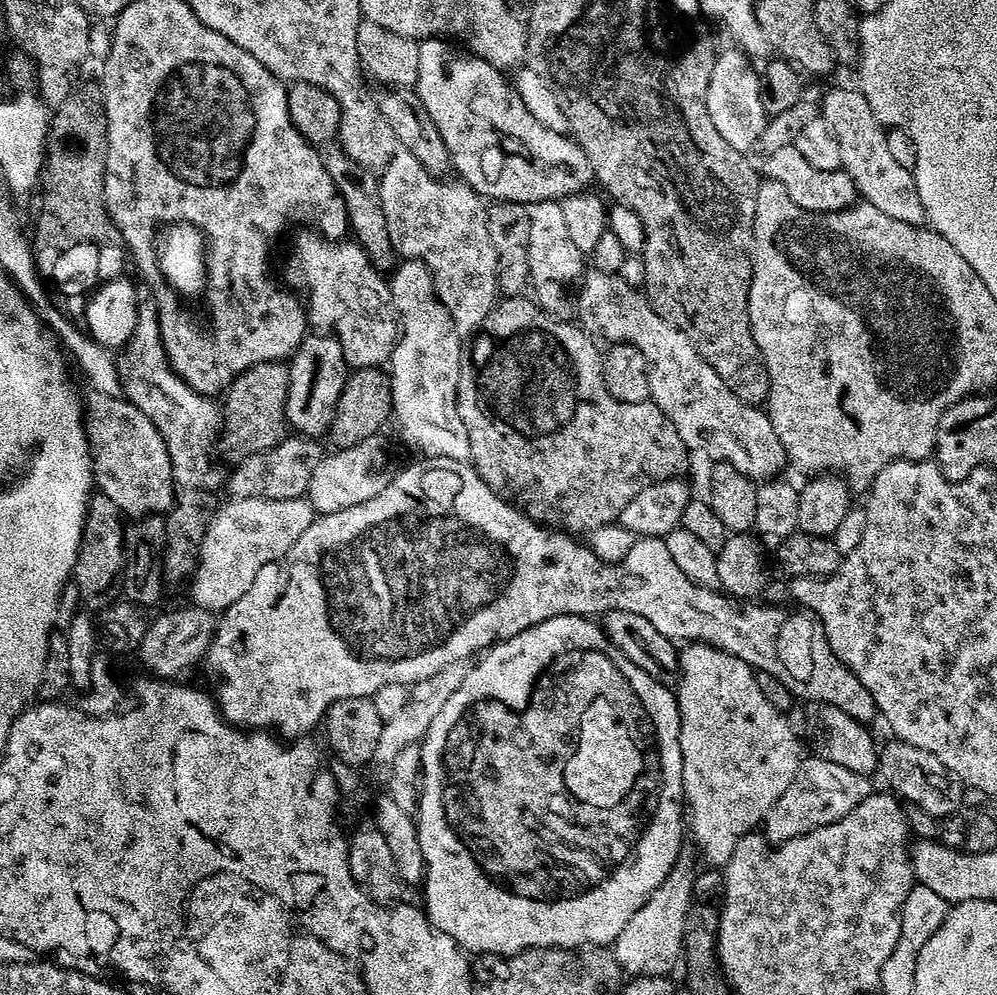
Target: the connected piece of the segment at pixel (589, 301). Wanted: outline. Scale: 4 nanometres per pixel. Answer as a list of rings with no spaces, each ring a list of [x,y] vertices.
[[[585,271],[579,285],[580,293],[577,296],[575,293],[574,296],[574,312],[580,315],[579,323],[588,330],[596,327],[612,344],[629,344],[642,350],[642,358],[646,358],[648,367],[648,394],[651,403],[656,404],[658,410],[662,410],[662,414],[670,418],[670,422],[674,422],[674,430],[678,430],[678,438],[682,438],[689,453],[701,452],[702,455],[709,456],[709,461],[734,466],[734,470],[746,474],[753,482],[777,479],[783,473],[780,471],[788,464],[788,455],[782,442],[778,442],[778,434],[774,434],[774,426],[770,426],[767,411],[763,407],[739,400],[732,393],[732,388],[726,386],[722,378],[718,378],[718,374],[708,365],[706,358],[698,354],[690,338],[686,338],[682,330],[662,319],[652,309],[652,303],[648,301],[647,295],[639,287],[631,288],[622,277],[623,275],[615,272]]]

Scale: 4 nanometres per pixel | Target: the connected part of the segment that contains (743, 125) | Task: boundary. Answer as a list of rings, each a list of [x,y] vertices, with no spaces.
[[[732,48],[726,51],[723,49],[716,57],[710,84],[707,86],[707,109],[718,134],[730,146],[746,154],[759,143],[765,132],[768,113],[764,106],[762,80],[757,69],[755,72],[752,66],[753,61],[743,49]]]

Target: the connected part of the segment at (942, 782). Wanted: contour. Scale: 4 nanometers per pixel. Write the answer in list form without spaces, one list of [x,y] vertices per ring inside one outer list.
[[[895,738],[889,739],[889,744],[879,749],[878,776],[881,776],[887,787],[901,801],[914,807],[920,807],[926,814],[935,818],[945,818],[961,811],[960,803],[964,800],[965,785],[955,776],[948,773],[946,766],[930,754],[930,750],[918,750],[918,746],[910,746],[910,742],[902,742]]]

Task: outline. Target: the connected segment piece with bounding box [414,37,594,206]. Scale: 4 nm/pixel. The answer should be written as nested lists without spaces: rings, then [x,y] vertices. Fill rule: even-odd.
[[[439,37],[419,43],[418,78],[414,88],[438,128],[451,156],[453,169],[460,171],[463,183],[485,199],[518,202],[525,206],[542,200],[560,202],[574,192],[585,191],[594,177],[590,162],[575,139],[563,131],[542,126],[503,73],[484,59],[454,47],[453,43]]]

